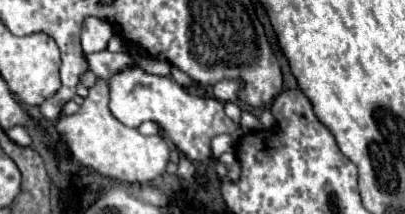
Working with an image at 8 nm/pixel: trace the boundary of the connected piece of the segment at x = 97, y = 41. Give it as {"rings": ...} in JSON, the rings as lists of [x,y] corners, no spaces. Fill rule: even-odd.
{"rings":[[[89,16],[83,22],[83,34],[81,34],[81,44],[83,44],[83,52],[99,52],[105,50],[107,40],[113,36],[113,28],[107,20],[97,18],[97,16]]]}

